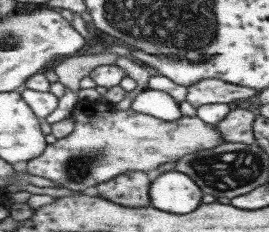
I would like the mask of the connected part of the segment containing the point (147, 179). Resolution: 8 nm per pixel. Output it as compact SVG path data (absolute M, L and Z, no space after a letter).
M128 171L96 185L100 197L122 206L148 206L153 176L144 171Z

